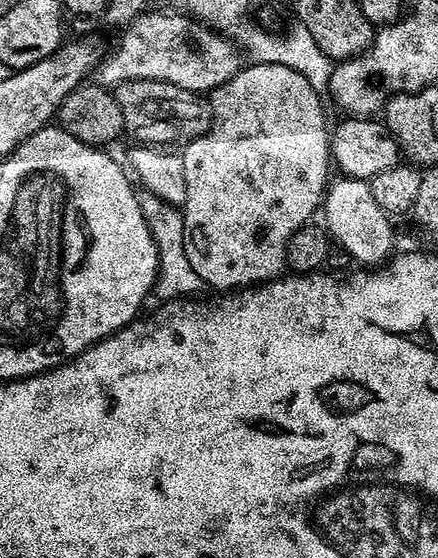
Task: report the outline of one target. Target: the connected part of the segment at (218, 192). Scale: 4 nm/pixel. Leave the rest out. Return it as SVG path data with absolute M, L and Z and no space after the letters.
M251 63L244 66L238 74L229 81L210 92L209 104L211 111L211 124L203 134L196 134L195 140L181 151L185 165L185 201L182 205L183 232L185 233L185 257L189 257L189 265L193 265L193 273L201 277L201 281L208 288L216 287L219 293L234 293L260 283L270 283L280 278L287 267L287 242L297 229L312 222L315 210L320 210L324 202L324 194L329 186L327 170L332 170L331 140L329 126L323 116L323 100L321 95L309 85L305 77L279 64Z

